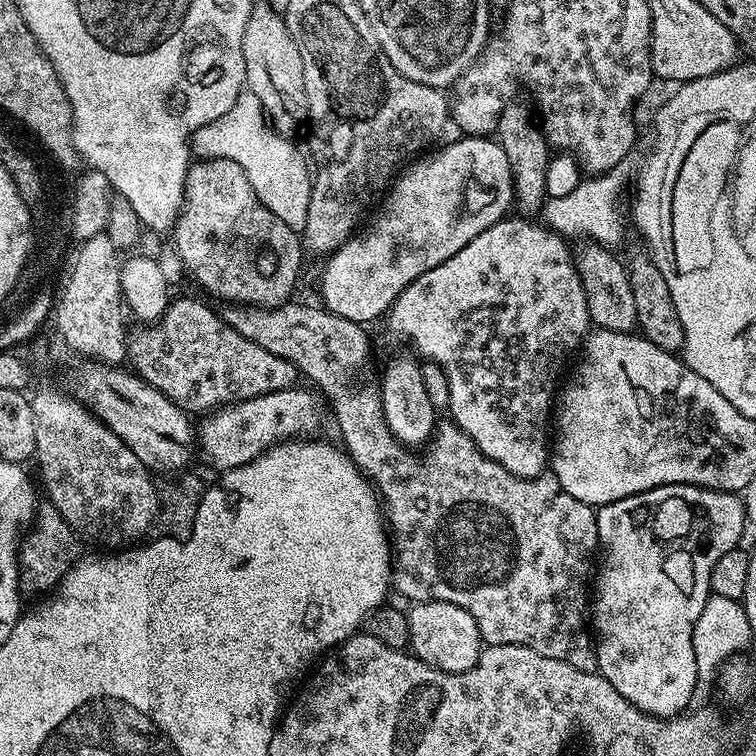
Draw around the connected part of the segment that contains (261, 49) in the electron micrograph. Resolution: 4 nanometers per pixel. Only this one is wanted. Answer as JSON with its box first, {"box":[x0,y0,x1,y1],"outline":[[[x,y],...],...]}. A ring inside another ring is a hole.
{"box":[242,3,308,137],"outline":[[[257,3],[253,7],[250,18],[246,22],[246,34],[242,34],[242,59],[246,61],[246,78],[244,83],[247,91],[258,98],[264,107],[264,115],[269,124],[282,136],[295,137],[300,127],[305,127],[308,118],[308,95],[306,94],[306,74],[302,74],[302,54],[298,54],[298,46],[286,26],[283,15],[275,12],[268,4]]]}

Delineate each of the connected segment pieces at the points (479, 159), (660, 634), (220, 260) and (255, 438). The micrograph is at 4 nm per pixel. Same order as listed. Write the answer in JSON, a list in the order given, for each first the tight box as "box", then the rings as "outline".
[{"box":[320,135,515,325],"outline":[[[469,135],[460,139],[464,140],[456,140],[445,148],[437,147],[433,156],[425,155],[420,158],[425,160],[412,162],[417,164],[409,163],[399,173],[395,183],[387,189],[383,197],[384,205],[373,218],[372,225],[357,231],[338,251],[323,261],[325,264],[320,272],[320,296],[324,299],[321,300],[323,307],[328,311],[342,318],[350,318],[350,322],[355,324],[371,325],[371,320],[376,320],[379,316],[381,319],[387,313],[402,290],[406,290],[406,286],[426,274],[426,270],[442,266],[446,258],[454,258],[462,246],[474,242],[482,230],[494,226],[507,215],[506,210],[511,209],[515,192],[512,167],[499,139]]]},{"box":[590,484,746,716],"outline":[[[667,484],[649,492],[627,496],[618,502],[599,505],[596,508],[596,525],[600,539],[598,567],[594,572],[594,592],[597,592],[597,596],[593,595],[590,600],[590,624],[594,629],[597,669],[606,678],[606,682],[610,682],[610,686],[614,686],[614,690],[618,690],[626,702],[638,706],[638,710],[651,716],[679,716],[693,703],[692,695],[698,689],[698,666],[694,662],[694,626],[711,593],[711,568],[727,551],[736,550],[741,543],[739,540],[744,536],[746,521],[743,499],[731,492],[715,492],[712,488],[699,488],[693,484]]]},{"box":[175,158,306,308],"outline":[[[226,158],[197,159],[189,167],[184,183],[184,209],[176,220],[175,236],[176,252],[189,274],[223,302],[246,304],[250,308],[281,308],[293,299],[292,291],[300,280],[300,263],[306,257],[301,233],[286,226],[278,214],[261,202],[238,162]]]},{"box":[198,386,326,473],"outline":[[[293,386],[283,388],[258,398],[227,404],[205,415],[198,424],[198,452],[208,464],[216,467],[217,473],[229,472],[232,468],[252,464],[266,450],[286,440],[312,438],[317,435],[320,423],[326,416],[326,404],[311,387]]]}]

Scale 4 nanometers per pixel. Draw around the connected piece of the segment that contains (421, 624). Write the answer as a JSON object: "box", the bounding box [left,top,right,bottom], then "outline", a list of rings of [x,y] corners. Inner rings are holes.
{"box":[407,600,482,672],"outline":[[[421,600],[413,603],[407,613],[411,655],[443,672],[465,672],[476,667],[482,651],[480,631],[474,618],[470,618],[462,606],[441,600]]]}

